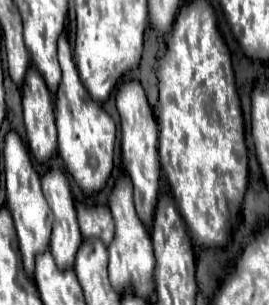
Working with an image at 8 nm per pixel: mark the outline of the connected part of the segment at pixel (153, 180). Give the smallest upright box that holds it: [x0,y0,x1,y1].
[116,79,160,227]

